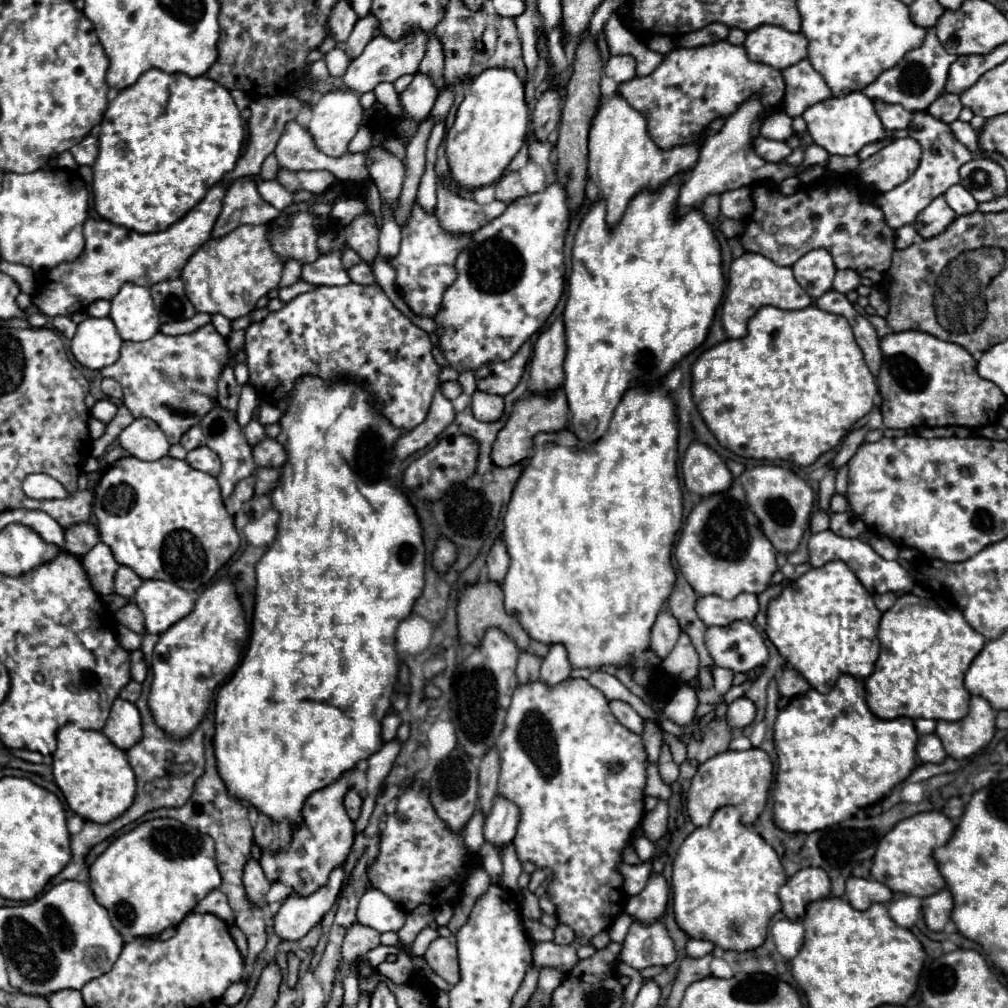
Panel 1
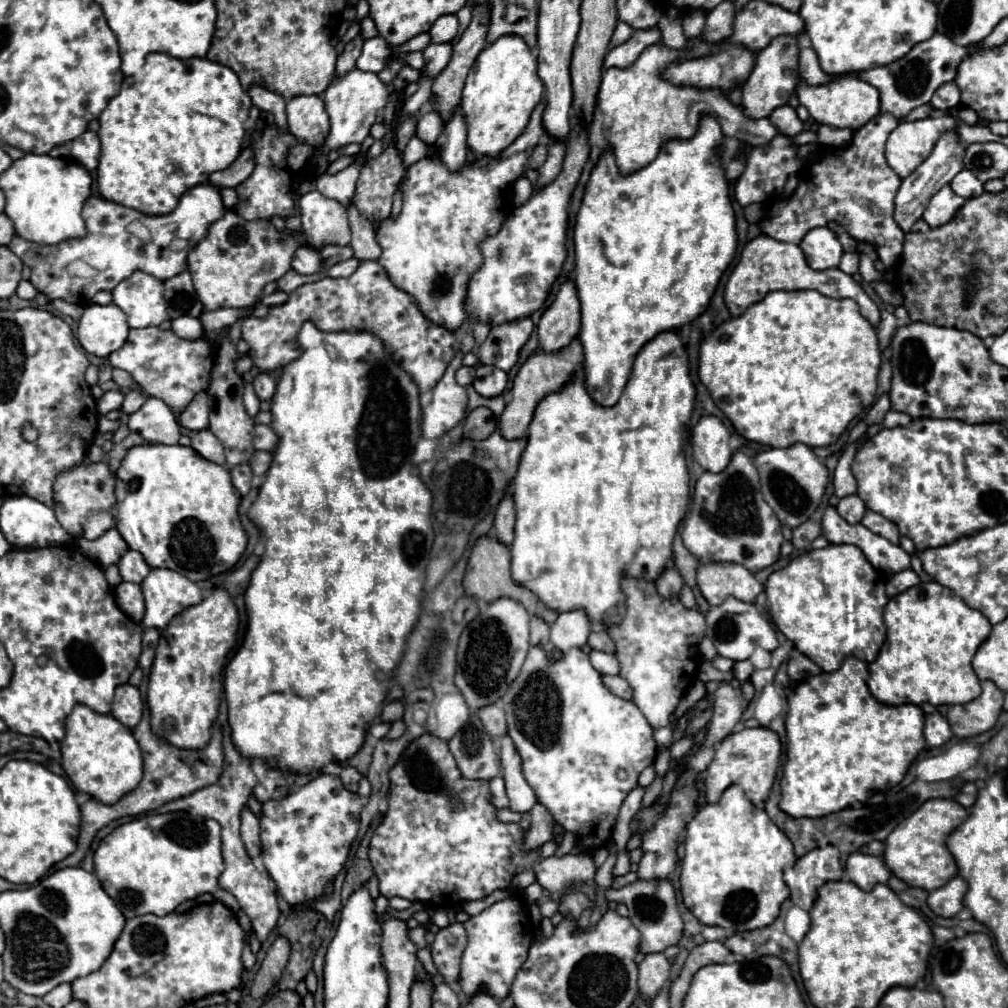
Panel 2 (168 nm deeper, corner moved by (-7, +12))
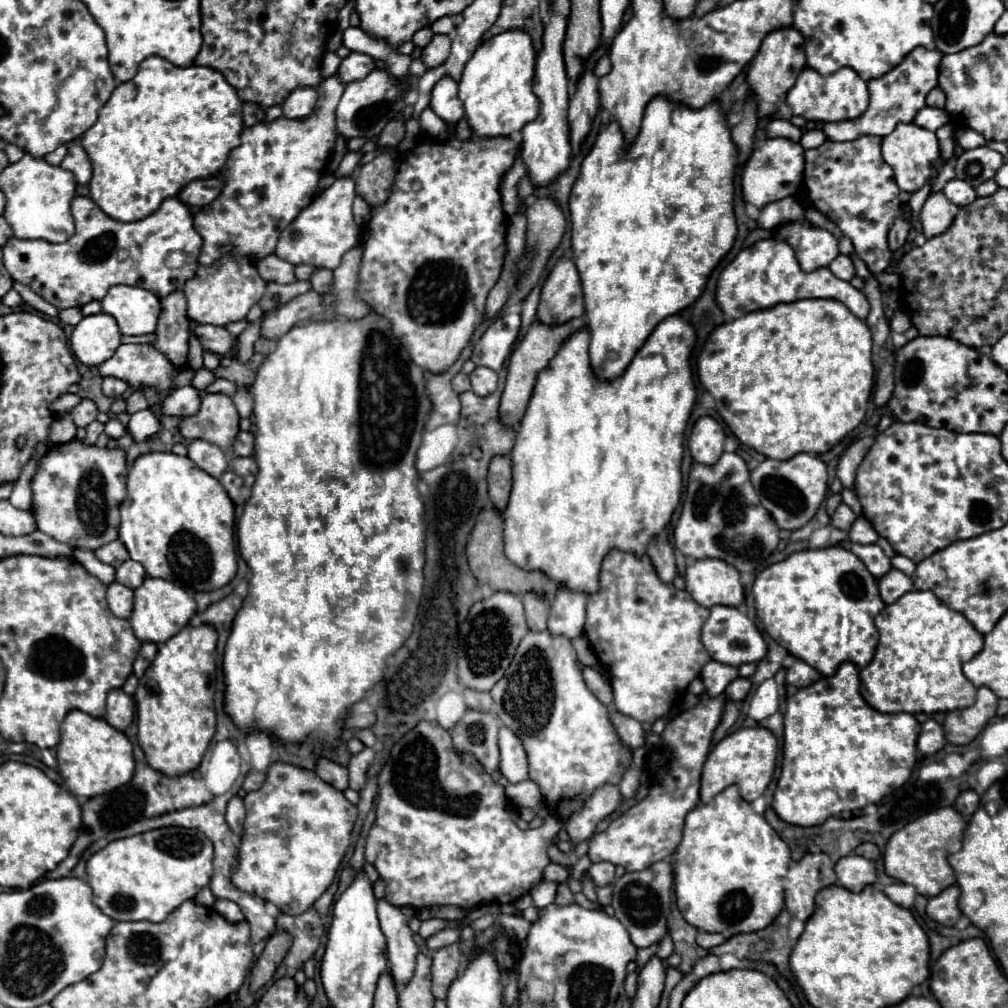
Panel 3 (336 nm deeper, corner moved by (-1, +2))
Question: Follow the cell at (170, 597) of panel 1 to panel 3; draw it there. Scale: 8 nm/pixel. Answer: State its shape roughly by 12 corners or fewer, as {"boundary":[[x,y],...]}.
{"boundary":[[148,576],[134,590],[138,640],[164,644],[196,602],[170,580]]}

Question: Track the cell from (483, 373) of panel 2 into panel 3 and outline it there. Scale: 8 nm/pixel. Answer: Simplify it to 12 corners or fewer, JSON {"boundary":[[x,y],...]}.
{"boundary":[[486,366],[470,374],[472,392],[488,396],[496,390],[498,374]]}

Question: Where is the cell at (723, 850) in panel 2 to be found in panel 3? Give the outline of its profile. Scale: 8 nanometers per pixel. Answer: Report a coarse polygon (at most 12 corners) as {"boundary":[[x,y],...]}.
{"boundary":[[728,786],[688,812],[674,890],[726,938],[784,908],[790,848]]}

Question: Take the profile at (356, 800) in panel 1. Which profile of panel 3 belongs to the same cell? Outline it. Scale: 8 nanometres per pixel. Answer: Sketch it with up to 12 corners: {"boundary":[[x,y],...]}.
{"boundary":[[318,758],[314,770],[338,790],[348,788],[348,770],[328,758]]}

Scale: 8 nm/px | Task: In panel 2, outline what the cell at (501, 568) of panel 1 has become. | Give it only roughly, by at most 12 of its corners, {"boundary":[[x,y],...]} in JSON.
{"boundary":[[510,494],[496,510],[492,536],[508,548],[514,540],[514,502]]}

